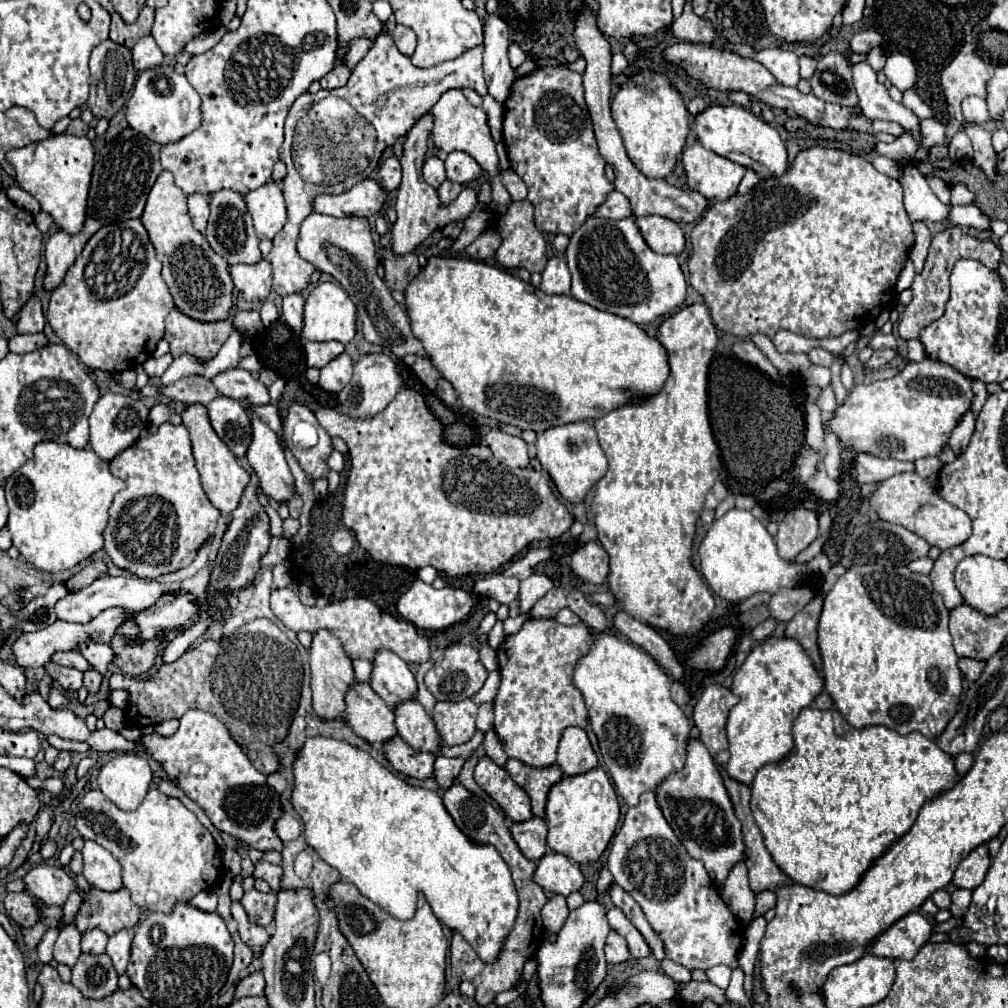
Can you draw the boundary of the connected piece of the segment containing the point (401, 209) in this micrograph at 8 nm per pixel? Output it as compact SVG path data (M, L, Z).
M425 113L417 119L417 123L407 131L405 141L403 141L403 155L401 155L401 167L403 167L403 179L397 189L397 201L395 201L395 211L397 211L397 223L393 223L393 251L395 253L409 253L413 251L421 241L425 241L433 231L443 229L451 221L465 221L469 213L477 205L477 195L473 189L463 189L461 195L447 207L439 201L437 191L425 183L423 179L423 163L425 163L425 153L427 153L427 139L433 129L433 115Z

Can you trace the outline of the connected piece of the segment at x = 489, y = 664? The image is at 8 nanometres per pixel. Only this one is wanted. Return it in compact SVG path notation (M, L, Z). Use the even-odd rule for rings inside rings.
M483 635L483 637L481 637L481 643L483 643L483 647L479 649L481 663L483 663L483 667L491 673L491 671L495 671L495 669L497 669L497 655L495 655L495 651L487 645L487 635Z

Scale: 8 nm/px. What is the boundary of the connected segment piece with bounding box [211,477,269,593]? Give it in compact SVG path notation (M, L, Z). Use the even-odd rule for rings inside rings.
M251 477L251 483L241 497L241 505L231 513L231 523L227 527L227 533L223 535L219 553L217 553L215 561L211 563L211 567L213 567L211 569L211 587L219 593L241 591L261 571L259 559L269 547L269 517L255 497L255 485L257 485L257 477Z

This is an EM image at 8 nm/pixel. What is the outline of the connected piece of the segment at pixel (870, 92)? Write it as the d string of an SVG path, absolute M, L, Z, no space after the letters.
M863 61L859 65L853 65L853 81L859 95L859 109L867 119L883 119L883 121L895 121L903 127L905 133L909 133L915 143L921 143L921 125L919 117L913 115L905 105L893 101L887 93L887 89L877 81L875 71Z

